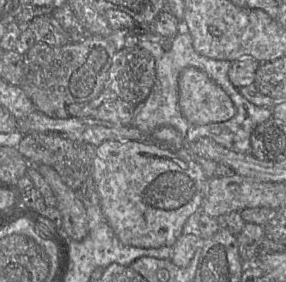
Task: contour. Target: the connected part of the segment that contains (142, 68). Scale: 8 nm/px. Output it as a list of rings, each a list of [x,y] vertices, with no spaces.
[[[139,47],[120,48],[114,55],[108,72],[108,78],[100,95],[87,103],[72,103],[67,106],[70,117],[87,118],[93,116],[95,111],[106,101],[121,99],[137,106],[150,94],[156,79],[154,57]]]

